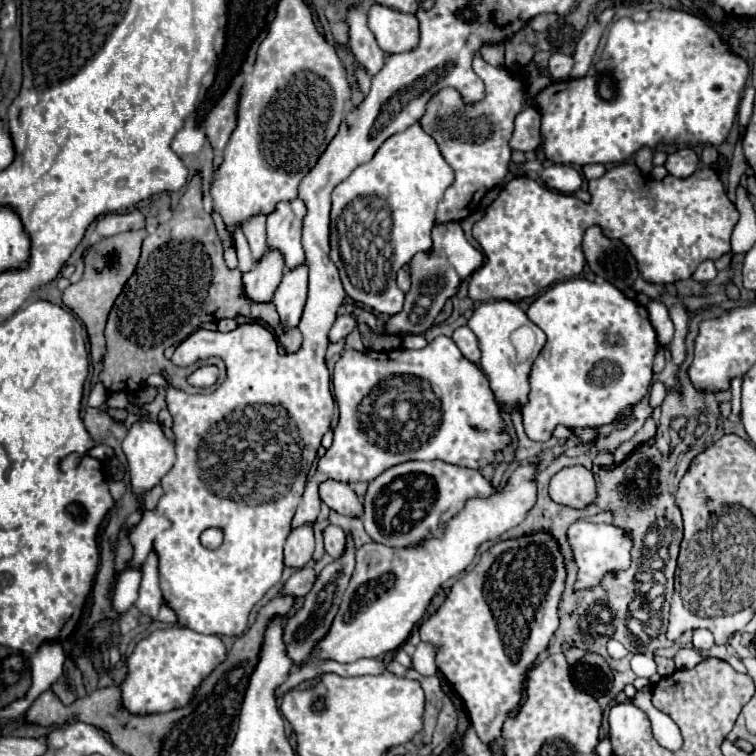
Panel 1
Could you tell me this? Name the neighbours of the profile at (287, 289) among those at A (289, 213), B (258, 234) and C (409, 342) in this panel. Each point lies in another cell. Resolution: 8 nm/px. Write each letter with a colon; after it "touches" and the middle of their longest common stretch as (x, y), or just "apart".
A: touches (295, 266)
B: apart
C: apart

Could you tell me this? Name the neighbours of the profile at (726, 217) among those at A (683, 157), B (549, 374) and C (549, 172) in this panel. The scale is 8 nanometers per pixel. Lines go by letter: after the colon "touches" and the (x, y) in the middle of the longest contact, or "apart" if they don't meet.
A: touches (684, 177)
B: touches (557, 282)
C: touches (554, 189)

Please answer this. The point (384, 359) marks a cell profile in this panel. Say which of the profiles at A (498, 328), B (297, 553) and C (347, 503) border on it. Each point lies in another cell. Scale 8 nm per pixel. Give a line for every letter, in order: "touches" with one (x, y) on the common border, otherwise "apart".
A: touches (489, 385)
B: touches (301, 525)
C: touches (324, 481)

